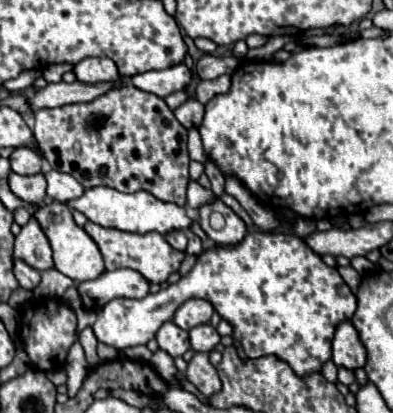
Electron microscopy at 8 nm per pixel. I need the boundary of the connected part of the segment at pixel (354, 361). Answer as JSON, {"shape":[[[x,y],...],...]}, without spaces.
{"shape":[[[341,321],[337,325],[337,331],[331,341],[331,351],[333,351],[331,359],[337,367],[347,367],[347,369],[365,367],[367,351],[359,341],[359,335],[351,321]]]}

